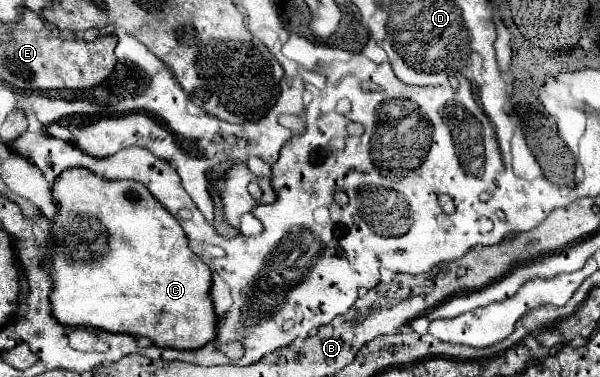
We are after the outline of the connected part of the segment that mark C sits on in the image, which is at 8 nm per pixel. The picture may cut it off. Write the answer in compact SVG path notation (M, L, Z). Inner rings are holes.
M73 167L55 177L51 195L57 203L57 213L51 219L51 225L55 225L59 217L67 217L67 221L87 221L87 225L95 225L95 229L105 229L109 233L107 249L93 261L51 261L55 253L49 253L43 259L43 267L53 283L53 291L49 295L51 315L59 319L61 325L81 325L103 331L119 331L131 337L147 337L157 347L171 349L197 349L215 339L215 313L209 299L211 269L189 249L179 221L155 201L143 183L107 181L85 167Z

